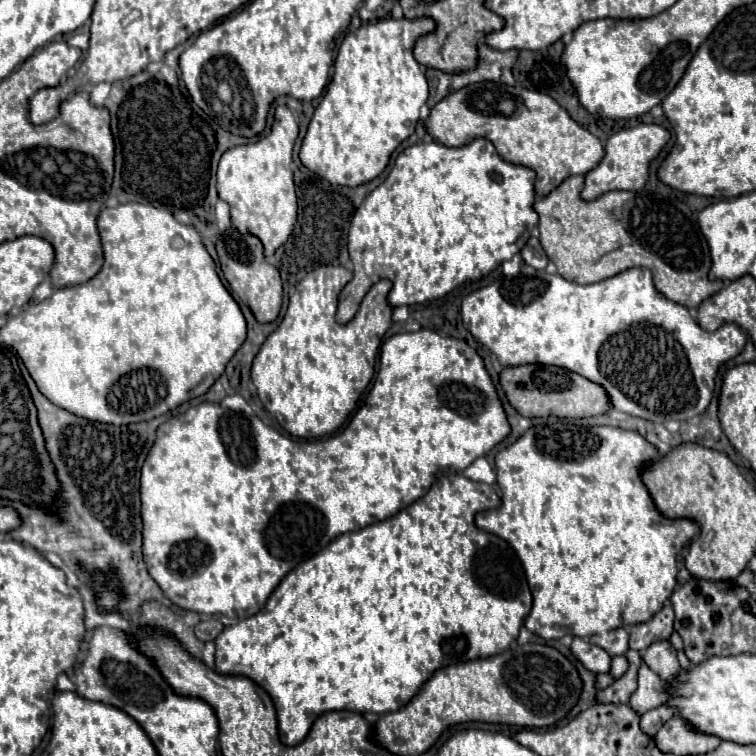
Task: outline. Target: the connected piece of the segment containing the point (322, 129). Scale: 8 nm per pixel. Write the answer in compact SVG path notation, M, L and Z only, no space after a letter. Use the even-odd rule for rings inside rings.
M390 16L374 23L363 24L356 32L350 32L344 38L344 42L338 48L332 82L312 116L312 122L308 126L308 132L300 148L300 160L310 172L322 176L330 184L340 184L340 186L362 186L384 172L390 154L410 134L414 134L416 122L420 118L420 108L428 100L426 76L414 58L404 58L404 50L412 52L414 42L420 36L426 36L428 32L434 30L436 22L432 18L410 20L395 19Z

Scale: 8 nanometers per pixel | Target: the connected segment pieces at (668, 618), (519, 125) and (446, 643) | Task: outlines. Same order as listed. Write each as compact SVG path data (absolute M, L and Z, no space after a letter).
M664 606L656 616L652 616L652 620L632 626L629 648L642 652L654 642L668 640L672 632L674 632L674 612L670 606Z
M498 82L470 84L448 94L430 110L426 130L436 142L446 146L462 146L474 138L490 140L502 160L528 166L536 172L534 190L538 196L550 194L568 176L588 174L604 158L602 142L572 120L554 98Z
M444 474L432 484L426 496L418 498L408 508L402 508L396 516L370 524L362 530L338 536L322 552L298 564L292 572L288 572L282 578L278 588L268 598L264 614L250 616L238 622L236 626L228 626L222 630L222 634L216 638L216 672L232 674L232 676L246 676L254 680L258 686L262 686L270 694L276 706L280 740L286 746L296 746L306 738L318 714L324 714L330 710L352 710L360 714L396 712L396 708L402 708L404 704L408 704L408 700L412 700L412 696L416 696L416 692L428 680L428 676L436 672L436 668L442 668L452 658L458 662L464 662L464 660L478 660L484 656L496 656L496 652L504 652L504 648L508 648L518 638L524 618L528 616L532 608L532 594L530 594L530 588L524 576L524 568L516 552L510 548L510 544L490 532L476 528L474 524L476 512L480 512L482 508L492 508L492 506L500 506L500 496L496 494L494 486L472 482L462 474Z

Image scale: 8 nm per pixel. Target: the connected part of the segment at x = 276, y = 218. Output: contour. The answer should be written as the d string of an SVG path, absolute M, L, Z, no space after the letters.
M278 106L274 124L268 136L260 138L254 144L244 144L230 148L222 154L218 164L218 196L220 200L228 202L232 206L232 224L240 234L252 234L260 238L264 244L264 254L272 256L292 234L292 228L296 224L296 190L292 180L292 148L298 138L298 124L290 112L288 106Z

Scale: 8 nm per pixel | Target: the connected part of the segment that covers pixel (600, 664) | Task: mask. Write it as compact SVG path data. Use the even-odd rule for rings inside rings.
M574 638L572 642L572 654L588 668L592 670L594 674L600 674L600 672L610 672L610 664L612 664L612 658L608 656L608 652L604 652L604 648L584 640L584 638Z

